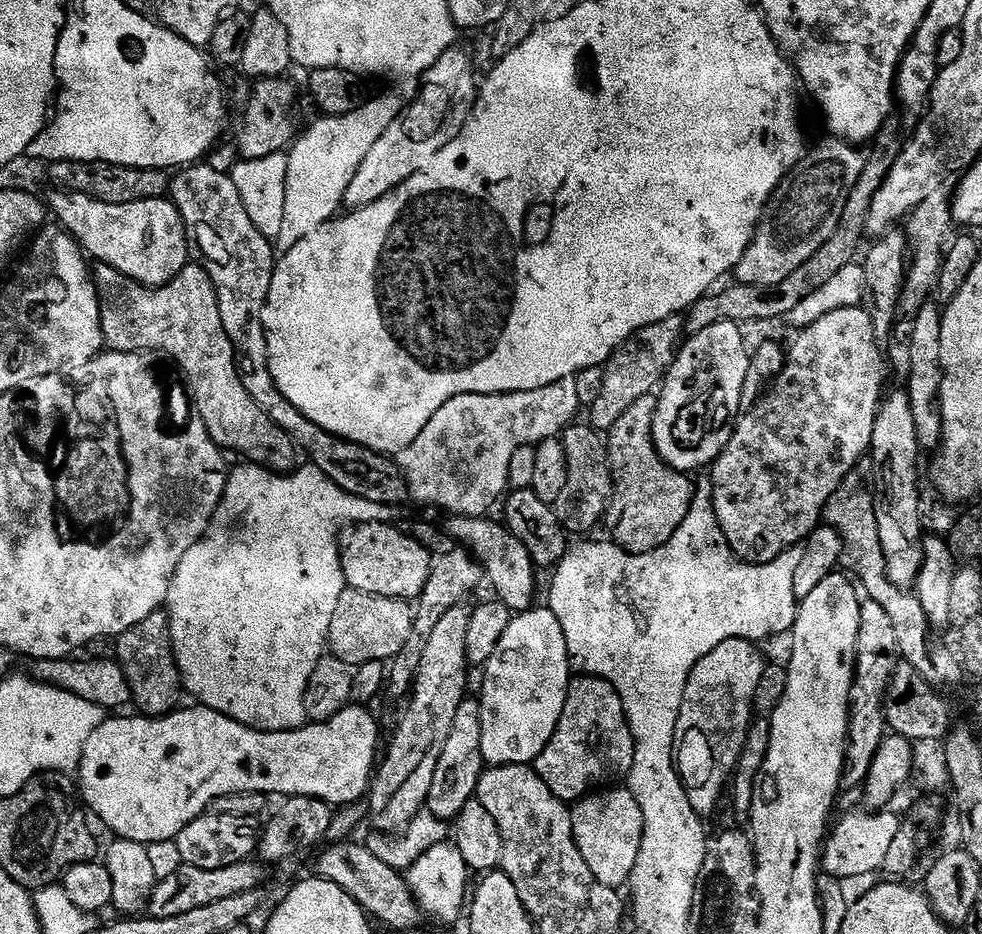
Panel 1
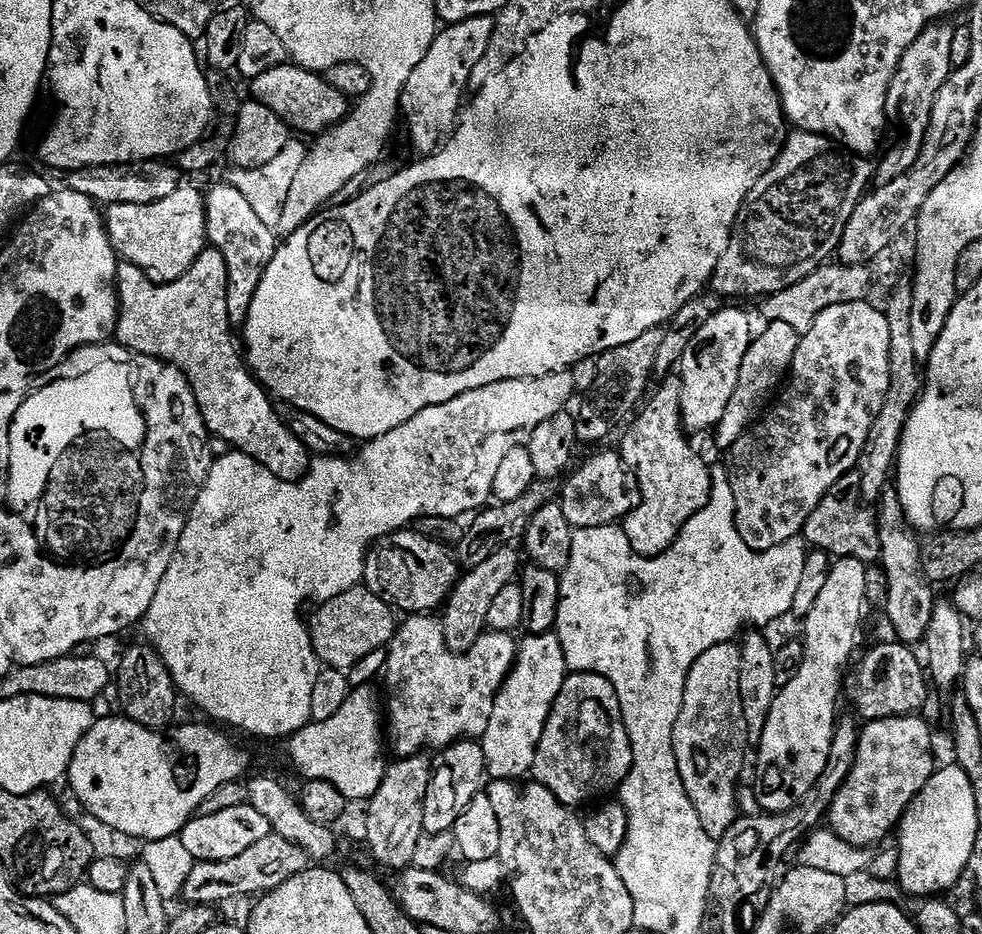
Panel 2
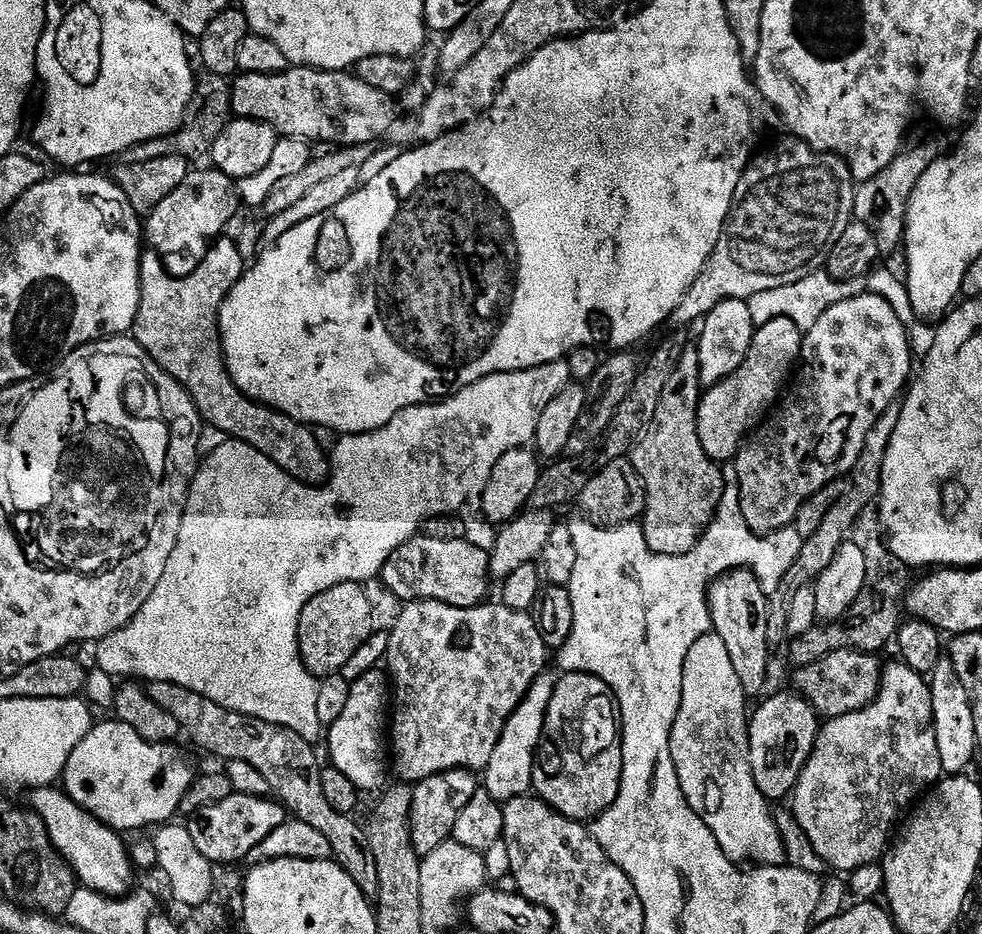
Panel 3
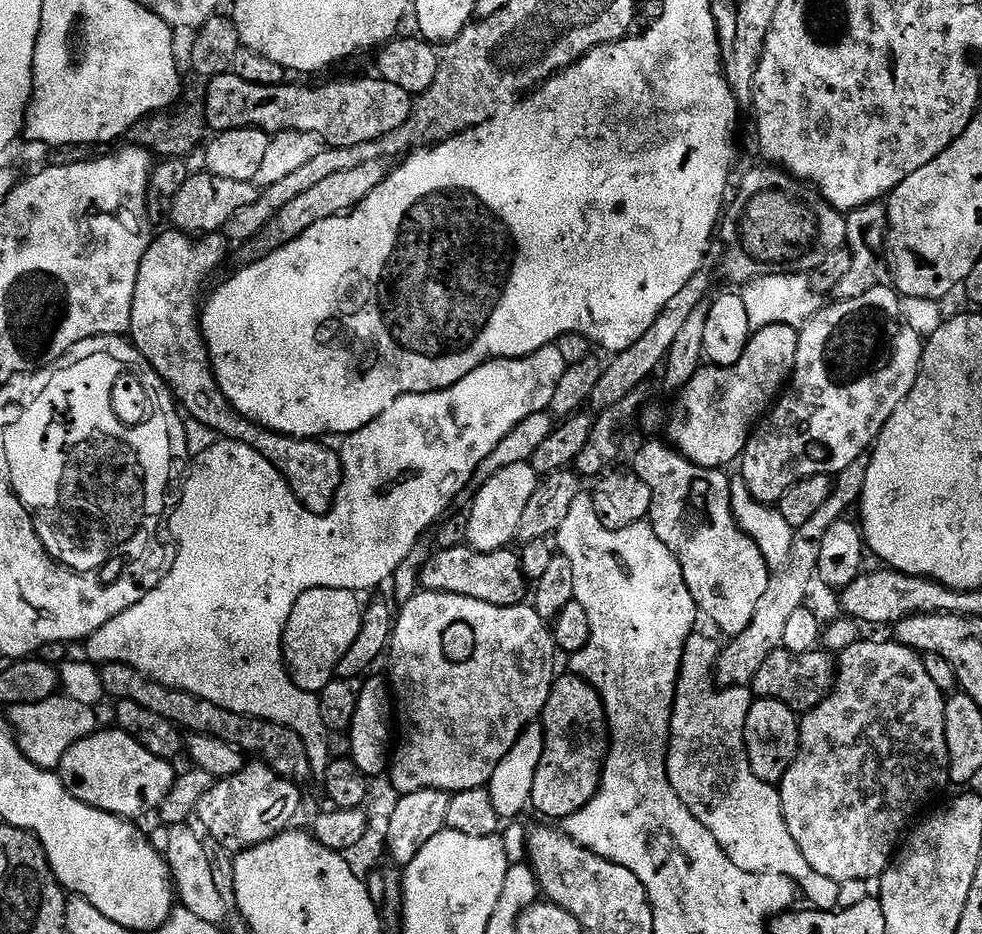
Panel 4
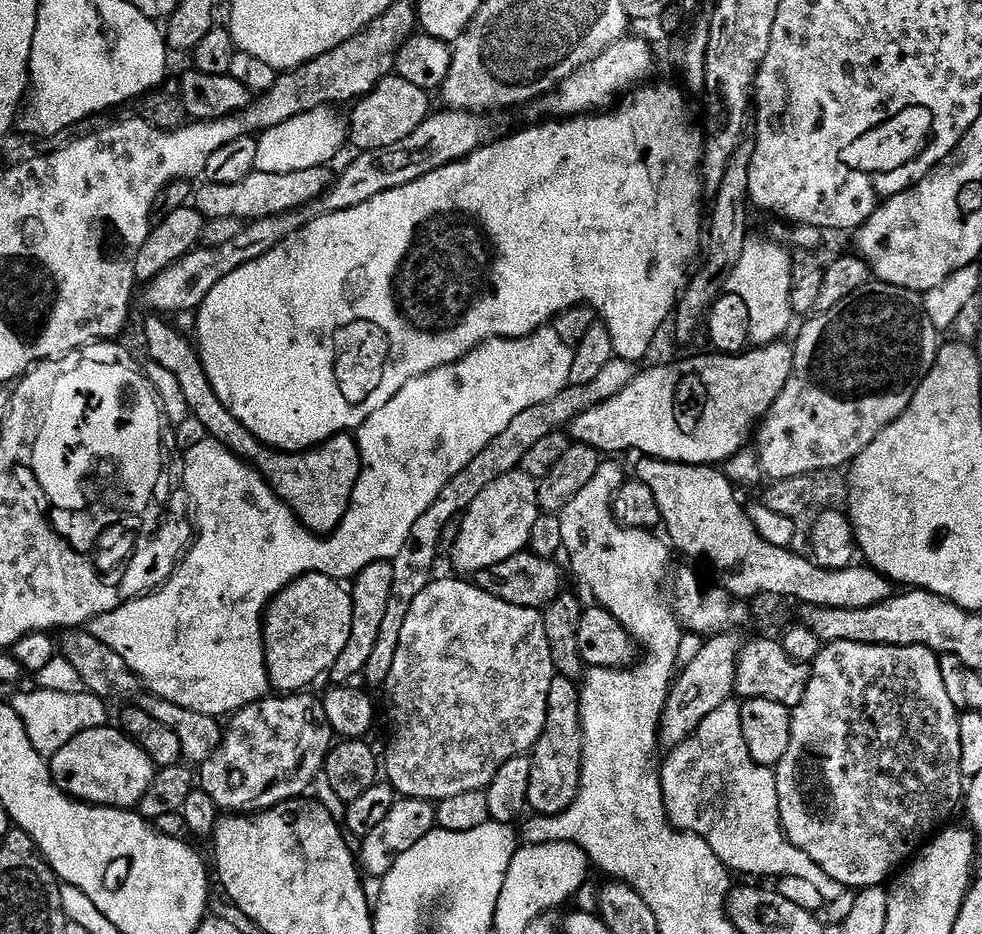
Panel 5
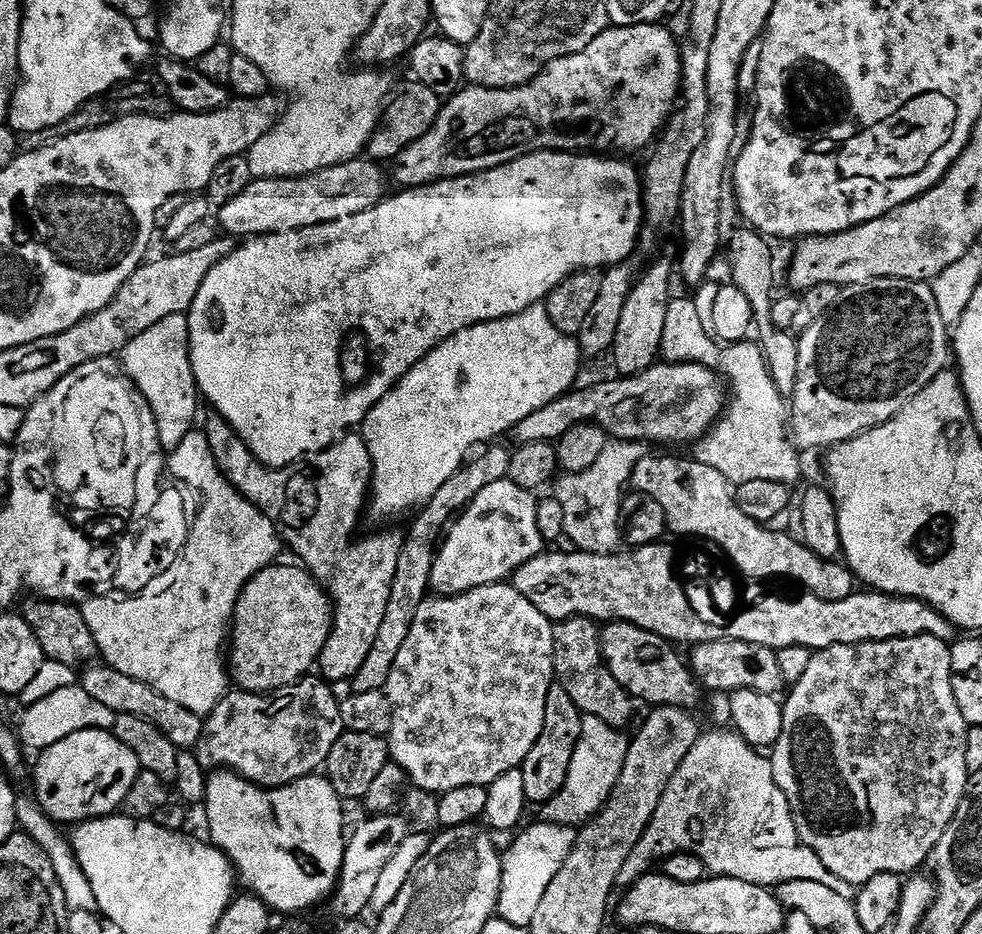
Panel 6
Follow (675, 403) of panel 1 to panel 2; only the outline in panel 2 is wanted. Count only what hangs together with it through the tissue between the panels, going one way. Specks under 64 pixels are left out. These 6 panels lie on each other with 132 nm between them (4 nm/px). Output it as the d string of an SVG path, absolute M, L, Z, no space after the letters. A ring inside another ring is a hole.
M728 306L721 307L720 312L694 334L678 365L682 386L682 418L689 433L711 433L722 414L726 414L726 406L738 386L742 358L746 358L746 350L752 345L753 339L751 318L742 309Z

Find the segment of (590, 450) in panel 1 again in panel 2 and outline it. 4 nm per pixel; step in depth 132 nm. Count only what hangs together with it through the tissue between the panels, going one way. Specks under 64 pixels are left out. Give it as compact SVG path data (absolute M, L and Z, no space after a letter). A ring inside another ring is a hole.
M619 451L600 452L578 468L563 481L565 484L562 484L562 491L558 496L562 514L566 514L566 522L570 522L574 530L619 525L640 503L640 485Z

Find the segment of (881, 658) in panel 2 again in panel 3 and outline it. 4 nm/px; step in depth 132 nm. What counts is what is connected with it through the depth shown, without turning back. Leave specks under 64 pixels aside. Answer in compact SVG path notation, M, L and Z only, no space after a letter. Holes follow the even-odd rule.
M838 650L834 654L826 654L826 658L818 658L818 662L810 662L810 666L795 669L791 673L793 675L793 686L791 685L791 687L815 708L817 717L833 720L842 714L852 714L862 710L878 694L882 671L882 660L880 659L879 655L870 652Z

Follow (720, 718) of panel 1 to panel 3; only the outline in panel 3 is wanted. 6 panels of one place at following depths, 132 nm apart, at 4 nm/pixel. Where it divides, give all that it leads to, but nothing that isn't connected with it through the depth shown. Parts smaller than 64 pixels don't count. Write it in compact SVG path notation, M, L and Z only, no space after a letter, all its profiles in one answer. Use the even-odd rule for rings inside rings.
M715 634L698 638L698 642L694 642L686 654L682 674L682 702L670 734L670 754L674 758L674 770L678 770L678 782L682 786L682 794L686 794L686 802L690 802L702 822L710 826L726 858L738 866L743 865L743 860L753 860L751 863L756 866L780 866L785 863L783 840L773 820L770 801L758 790L752 763L748 760L748 704L749 697L742 690L742 682L738 682L738 673L730 663L730 653L722 638Z

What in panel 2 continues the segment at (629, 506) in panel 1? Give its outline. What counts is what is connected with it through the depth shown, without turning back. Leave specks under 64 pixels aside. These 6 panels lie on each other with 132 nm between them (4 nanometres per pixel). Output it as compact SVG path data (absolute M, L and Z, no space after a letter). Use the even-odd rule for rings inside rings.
M669 374L659 383L660 389L651 393L652 401L650 396L639 409L638 415L627 425L629 428L624 441L618 445L620 455L640 485L640 503L629 516L624 517L622 527L630 545L642 556L660 556L668 551L680 537L686 522L706 506L712 493L709 461L704 461L688 441L690 436L682 418L679 375Z

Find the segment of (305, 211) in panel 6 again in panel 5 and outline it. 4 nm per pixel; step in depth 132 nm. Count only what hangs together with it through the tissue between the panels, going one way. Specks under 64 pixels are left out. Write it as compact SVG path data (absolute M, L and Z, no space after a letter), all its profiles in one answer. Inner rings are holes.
M325 166L322 168L311 168L310 170L298 170L297 172L283 172L282 174L270 174L269 172L252 172L246 178L242 178L242 182L234 182L233 184L210 184L207 182L201 183L201 188L197 187L194 192L194 207L204 215L205 218L213 220L214 218L235 218L241 222L249 220L257 220L258 218L270 218L277 216L283 212L293 212L296 208L305 208L307 204L319 200L320 195L332 185L334 179L334 172L331 172L331 167Z

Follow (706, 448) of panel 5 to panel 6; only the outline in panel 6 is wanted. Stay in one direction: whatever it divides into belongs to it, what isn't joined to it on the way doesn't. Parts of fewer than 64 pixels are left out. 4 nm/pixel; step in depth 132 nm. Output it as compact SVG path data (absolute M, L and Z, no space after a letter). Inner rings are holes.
M657 362L652 367L647 368L646 371L640 372L636 376L620 376L616 380L604 380L601 384L592 384L589 388L580 388L581 386L573 387L571 392L565 396L560 396L554 402L550 402L546 406L542 406L542 410L534 410L534 414L529 414L528 417L522 418L522 422L518 422L512 427L510 436L511 439L516 439L517 445L529 444L530 442L558 442L573 428L579 424L599 424L603 432L608 433L612 440L631 440L633 442L643 442L645 445L651 444L688 444L688 446L695 445L696 441L702 439L705 434L712 429L716 421L724 415L726 407L726 384L723 379L712 369L702 366L701 364L669 364L667 362Z

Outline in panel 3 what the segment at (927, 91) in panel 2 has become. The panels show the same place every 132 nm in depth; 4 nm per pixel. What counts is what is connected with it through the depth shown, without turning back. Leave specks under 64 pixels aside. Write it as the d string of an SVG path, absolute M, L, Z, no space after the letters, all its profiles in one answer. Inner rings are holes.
M916 144L913 148L905 147L894 157L892 164L886 166L886 170L882 170L882 174L863 181L857 187L852 215L859 223L867 226L870 234L874 234L874 242L878 242L881 257L887 258L887 256L894 255L896 251L898 253L901 251L904 243L904 227L908 217L908 203L914 194L914 186L918 186L918 182L922 182L922 174L926 174L926 170L930 170L930 166L936 159L938 159L938 151L936 152L936 148L932 144Z

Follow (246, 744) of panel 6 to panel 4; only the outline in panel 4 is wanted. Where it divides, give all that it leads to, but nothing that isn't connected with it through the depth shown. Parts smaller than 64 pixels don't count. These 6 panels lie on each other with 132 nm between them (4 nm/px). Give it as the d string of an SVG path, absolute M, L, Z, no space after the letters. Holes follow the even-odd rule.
M248 762L245 763L243 770L238 774L234 774L225 780L216 780L212 788L206 790L202 802L198 802L196 807L195 819L200 820L201 825L199 824L199 827L207 835L212 836L214 842L221 844L228 852L239 854L246 851L247 848L253 848L262 842L274 839L291 825L288 823L295 818L296 811L300 808L300 788L301 785L297 781L288 780L285 776L279 776L267 764Z

